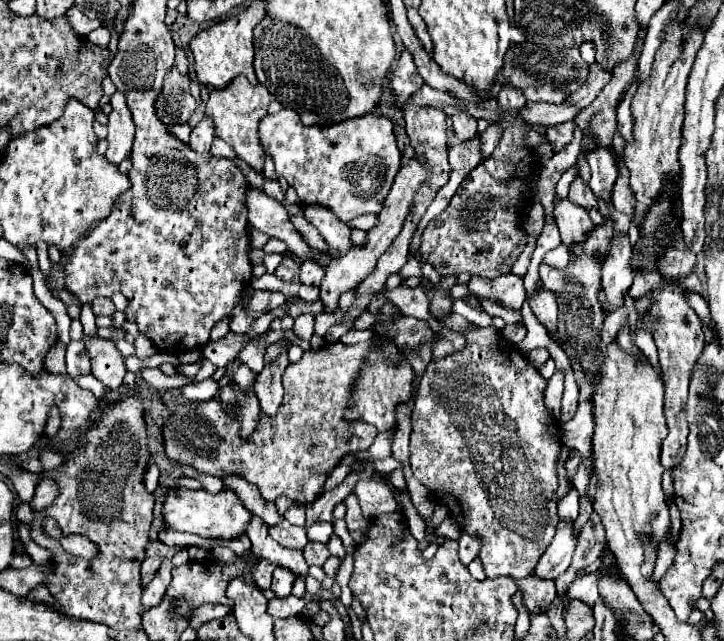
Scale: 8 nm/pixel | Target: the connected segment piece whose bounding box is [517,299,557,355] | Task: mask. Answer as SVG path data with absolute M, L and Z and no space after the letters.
M529 299L523 303L521 307L521 317L523 317L523 323L527 327L527 337L517 345L517 349L527 355L529 351L533 351L535 347L545 347L545 349L553 349L553 345L557 343L551 343L545 327L541 327L541 323L537 321L537 317L531 313L531 307L529 307Z

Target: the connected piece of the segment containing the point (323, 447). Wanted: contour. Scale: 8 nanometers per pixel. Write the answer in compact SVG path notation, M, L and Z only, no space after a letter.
M371 337L365 343L345 345L337 341L327 343L327 347L317 351L307 351L299 363L291 363L283 371L285 397L279 415L275 419L261 417L255 435L247 441L239 439L235 419L223 413L219 401L211 399L179 405L163 429L167 457L217 477L241 475L257 485L267 501L285 495L293 503L311 505L321 497L325 481L337 467L339 459L345 453L369 449L377 435L377 427L363 419L345 421L345 411L351 407L353 385L361 375L367 355L373 353L377 345L379 339Z

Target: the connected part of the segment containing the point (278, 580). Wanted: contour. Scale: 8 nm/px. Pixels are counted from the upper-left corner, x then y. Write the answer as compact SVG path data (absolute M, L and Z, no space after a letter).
M275 567L271 589L275 591L277 597L287 597L291 593L293 581L295 581L295 573L289 567Z

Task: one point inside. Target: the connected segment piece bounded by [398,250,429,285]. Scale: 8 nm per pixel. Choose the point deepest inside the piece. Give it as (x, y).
(412, 268)

